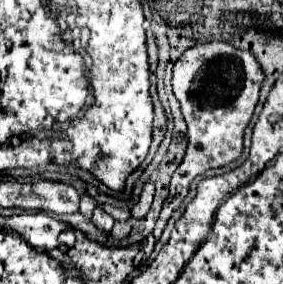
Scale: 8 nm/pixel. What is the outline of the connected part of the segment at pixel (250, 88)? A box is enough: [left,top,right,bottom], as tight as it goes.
[152,41,265,239]

